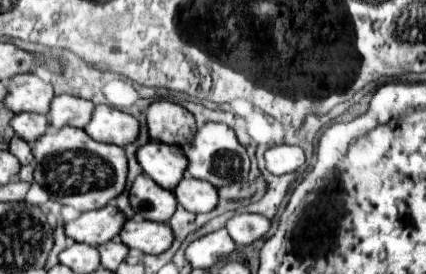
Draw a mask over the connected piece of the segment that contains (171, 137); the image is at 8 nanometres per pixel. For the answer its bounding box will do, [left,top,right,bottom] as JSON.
[147,99,197,145]

